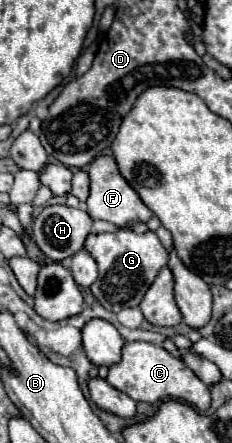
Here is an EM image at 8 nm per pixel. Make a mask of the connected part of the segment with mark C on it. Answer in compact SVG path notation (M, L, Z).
M133 341L123 345L121 361L109 367L107 383L127 393L133 401L143 401L143 403L159 403L167 399L177 399L177 401L195 405L201 411L205 411L211 403L209 387L181 359L173 357L163 347L147 343L147 341Z

